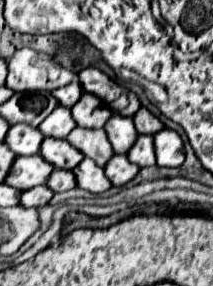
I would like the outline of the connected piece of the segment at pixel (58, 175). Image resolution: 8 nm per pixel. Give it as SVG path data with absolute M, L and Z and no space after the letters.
M54 169L46 185L48 185L54 193L58 193L58 191L68 191L68 189L76 187L76 179L74 179L74 173L72 173L72 171Z

